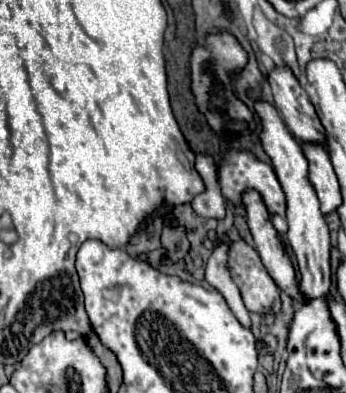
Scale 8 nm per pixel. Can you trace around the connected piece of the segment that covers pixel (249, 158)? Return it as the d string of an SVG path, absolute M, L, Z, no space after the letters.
M231 150L219 166L219 180L223 196L229 198L233 204L241 204L241 192L245 188L255 188L261 192L267 210L285 218L287 200L275 170L267 162L257 160L251 152Z

